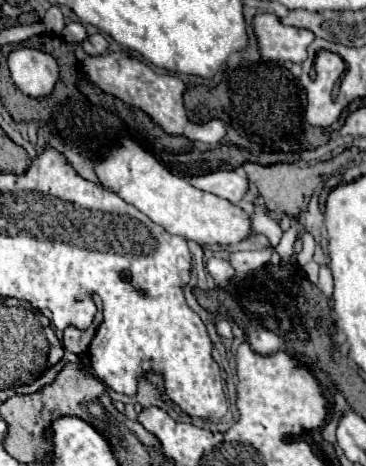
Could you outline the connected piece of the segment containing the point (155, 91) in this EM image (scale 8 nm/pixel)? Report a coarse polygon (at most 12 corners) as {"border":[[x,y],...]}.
{"border":[[128,53],[80,61],[90,83],[170,135],[218,143],[226,123],[194,125],[184,83]]}

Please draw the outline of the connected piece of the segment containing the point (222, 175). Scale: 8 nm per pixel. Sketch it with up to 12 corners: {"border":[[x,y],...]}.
{"border":[[214,171],[190,183],[232,203],[250,193],[236,171]]}

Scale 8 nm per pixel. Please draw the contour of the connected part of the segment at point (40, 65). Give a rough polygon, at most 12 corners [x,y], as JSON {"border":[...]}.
{"border":[[16,49],[8,67],[16,87],[46,99],[60,67],[48,53]]}

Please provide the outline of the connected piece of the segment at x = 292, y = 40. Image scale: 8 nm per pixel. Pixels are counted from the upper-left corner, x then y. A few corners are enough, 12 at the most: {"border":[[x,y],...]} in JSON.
{"border":[[256,15],[254,31],[268,61],[304,63],[312,31]]}

